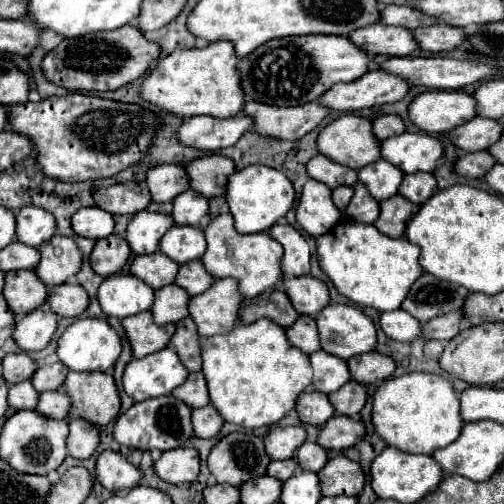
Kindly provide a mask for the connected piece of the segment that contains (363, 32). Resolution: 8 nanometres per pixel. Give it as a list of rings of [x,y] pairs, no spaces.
[[[372,24],[350,34],[352,42],[358,42],[362,50],[368,54],[388,54],[388,56],[410,56],[416,46],[416,38],[412,30],[404,26],[386,26],[386,24]]]

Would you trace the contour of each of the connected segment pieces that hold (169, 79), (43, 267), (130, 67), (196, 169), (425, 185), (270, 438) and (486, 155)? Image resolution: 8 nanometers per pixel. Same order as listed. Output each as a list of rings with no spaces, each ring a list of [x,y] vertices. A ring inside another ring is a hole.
[[[220,40],[198,50],[174,50],[170,56],[160,60],[152,74],[142,84],[142,96],[172,114],[178,116],[216,116],[230,118],[244,108],[244,90],[240,86],[240,56],[232,42]]]
[[[54,234],[48,242],[40,244],[40,262],[34,268],[36,276],[46,286],[64,284],[70,276],[80,270],[82,254],[76,248],[76,242],[68,236]]]
[[[122,26],[116,30],[102,30],[84,34],[80,38],[62,40],[56,50],[50,50],[42,62],[42,70],[50,82],[56,82],[68,90],[104,92],[118,90],[120,86],[138,80],[160,58],[160,46],[150,42],[138,26]]]
[[[220,154],[196,158],[186,166],[190,188],[204,198],[222,196],[226,190],[228,176],[232,172],[234,172],[234,162]]]
[[[416,172],[416,174],[408,174],[404,176],[398,194],[402,194],[406,200],[414,202],[414,204],[422,204],[424,200],[428,200],[436,190],[436,178],[434,174],[428,172]]]
[[[274,426],[264,436],[264,448],[270,460],[286,460],[292,458],[300,444],[306,440],[306,432],[302,426]]]
[[[482,150],[482,152],[474,152],[474,154],[460,156],[456,160],[456,164],[454,164],[454,170],[456,170],[456,174],[466,176],[466,178],[480,178],[494,164],[496,164],[496,160],[490,156],[490,152],[488,150]]]

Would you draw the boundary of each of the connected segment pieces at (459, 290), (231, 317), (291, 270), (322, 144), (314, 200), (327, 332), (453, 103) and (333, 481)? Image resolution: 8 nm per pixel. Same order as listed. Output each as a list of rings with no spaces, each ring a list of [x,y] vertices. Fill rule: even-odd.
[[[422,274],[410,288],[408,298],[402,302],[402,310],[412,314],[418,322],[428,322],[436,316],[460,310],[468,290],[462,286],[434,278],[432,274]]]
[[[232,278],[216,280],[206,292],[192,296],[188,302],[190,318],[196,322],[198,334],[202,338],[226,334],[230,332],[238,318],[238,306],[242,302],[242,294]]]
[[[276,222],[276,226],[272,226],[268,234],[284,246],[280,268],[288,278],[310,272],[310,246],[296,228],[286,222]]]
[[[342,114],[318,134],[318,152],[358,170],[380,158],[380,142],[372,134],[372,120]]]
[[[310,178],[296,206],[296,220],[300,228],[314,238],[332,230],[340,220],[340,210],[332,202],[332,190]]]
[[[328,304],[316,314],[320,348],[338,358],[352,358],[374,350],[376,326],[362,310],[348,304]]]
[[[430,90],[408,106],[408,118],[426,134],[444,134],[474,116],[474,98],[460,90]]]
[[[346,456],[328,460],[328,466],[318,472],[318,478],[324,496],[358,496],[364,486],[364,472],[360,464]]]

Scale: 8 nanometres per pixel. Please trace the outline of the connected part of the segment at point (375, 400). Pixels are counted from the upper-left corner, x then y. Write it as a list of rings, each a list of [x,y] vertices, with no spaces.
[[[410,372],[384,380],[372,396],[372,424],[376,434],[406,454],[432,454],[452,444],[462,428],[460,402],[452,384],[438,374]]]

